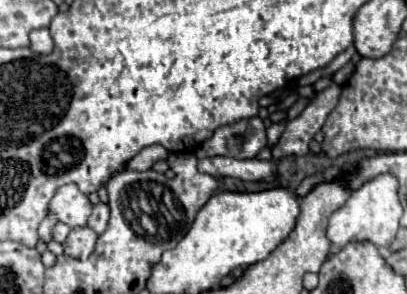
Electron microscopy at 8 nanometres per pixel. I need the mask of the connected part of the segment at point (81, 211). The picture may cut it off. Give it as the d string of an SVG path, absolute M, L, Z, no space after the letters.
M68 183L58 187L54 197L50 199L48 217L40 223L40 229L38 229L40 239L48 243L52 239L52 229L56 223L66 223L70 227L86 225L90 211L92 211L92 203L84 193L80 193L76 185Z

